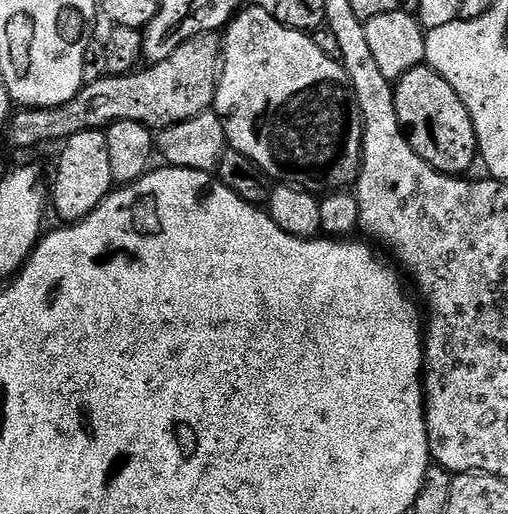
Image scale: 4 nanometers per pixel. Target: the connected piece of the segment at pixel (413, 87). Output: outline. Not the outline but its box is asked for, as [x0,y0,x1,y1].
[395,66,479,177]

